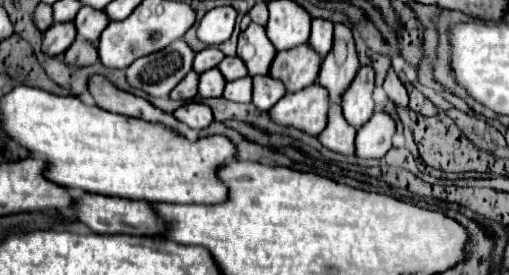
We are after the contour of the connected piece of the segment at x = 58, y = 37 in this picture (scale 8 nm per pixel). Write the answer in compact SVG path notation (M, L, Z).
M65 22L65 24L53 24L43 38L43 52L51 54L51 56L61 56L65 54L65 50L73 44L77 36L77 30L73 26L73 22Z

